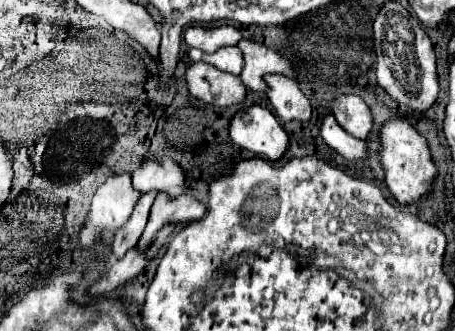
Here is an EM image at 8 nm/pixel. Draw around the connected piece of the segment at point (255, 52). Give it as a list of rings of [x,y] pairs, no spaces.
[[[241,40],[237,46],[241,48],[243,60],[245,60],[243,72],[239,74],[239,78],[249,90],[265,92],[267,84],[263,82],[263,74],[269,74],[269,72],[297,76],[295,70],[291,68],[291,64],[285,58],[281,58],[279,54],[275,54],[273,50],[259,46],[253,40]]]

